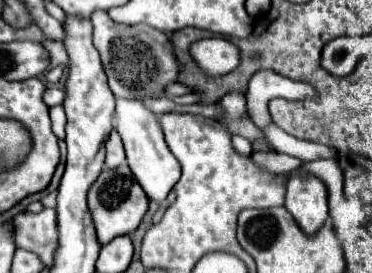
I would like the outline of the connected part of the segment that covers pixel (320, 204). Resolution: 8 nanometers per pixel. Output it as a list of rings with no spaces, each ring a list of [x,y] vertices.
[[[294,173],[288,179],[286,209],[304,233],[316,233],[328,217],[328,189],[312,173]]]

